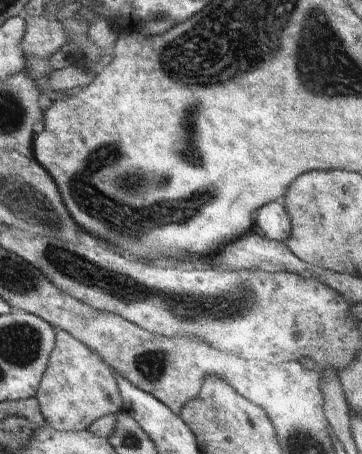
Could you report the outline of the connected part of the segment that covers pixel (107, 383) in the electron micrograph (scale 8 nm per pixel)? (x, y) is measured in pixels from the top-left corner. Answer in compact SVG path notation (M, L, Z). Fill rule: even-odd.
M55 330L55 348L39 384L36 400L47 425L58 431L88 431L102 416L120 413L122 398L111 368L64 330Z

